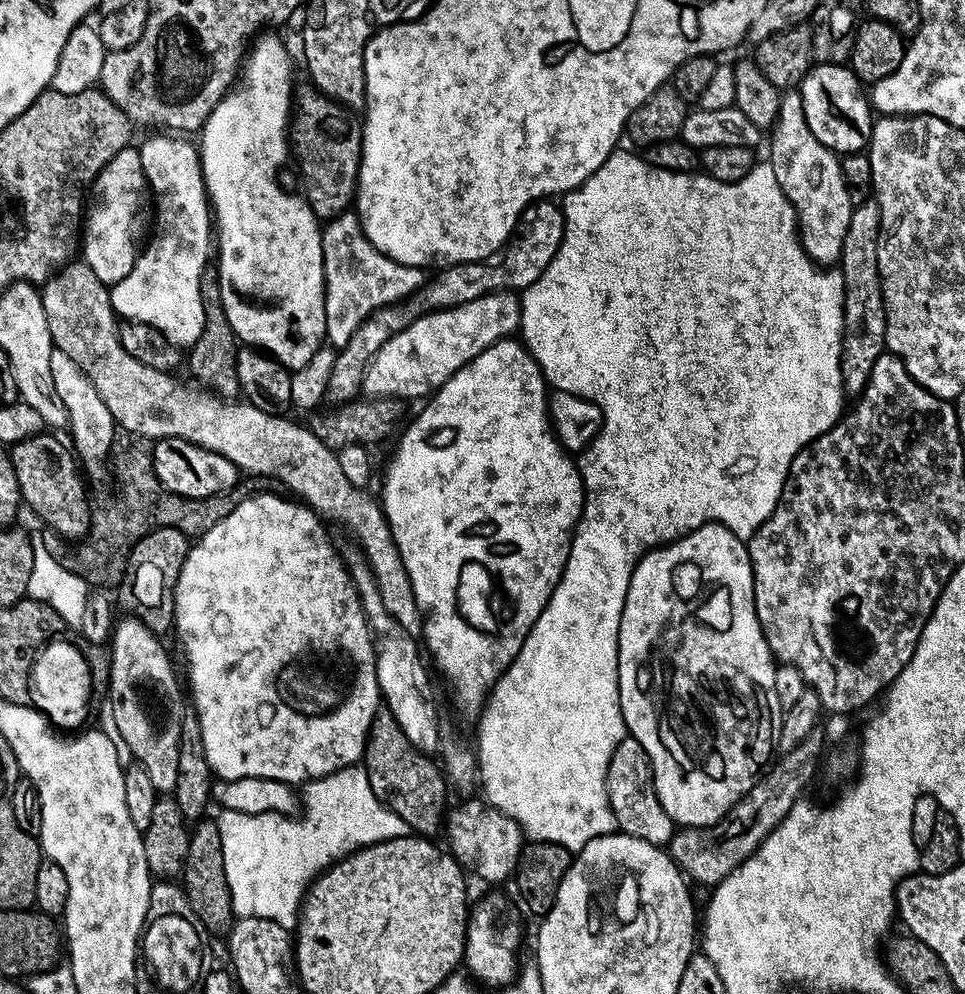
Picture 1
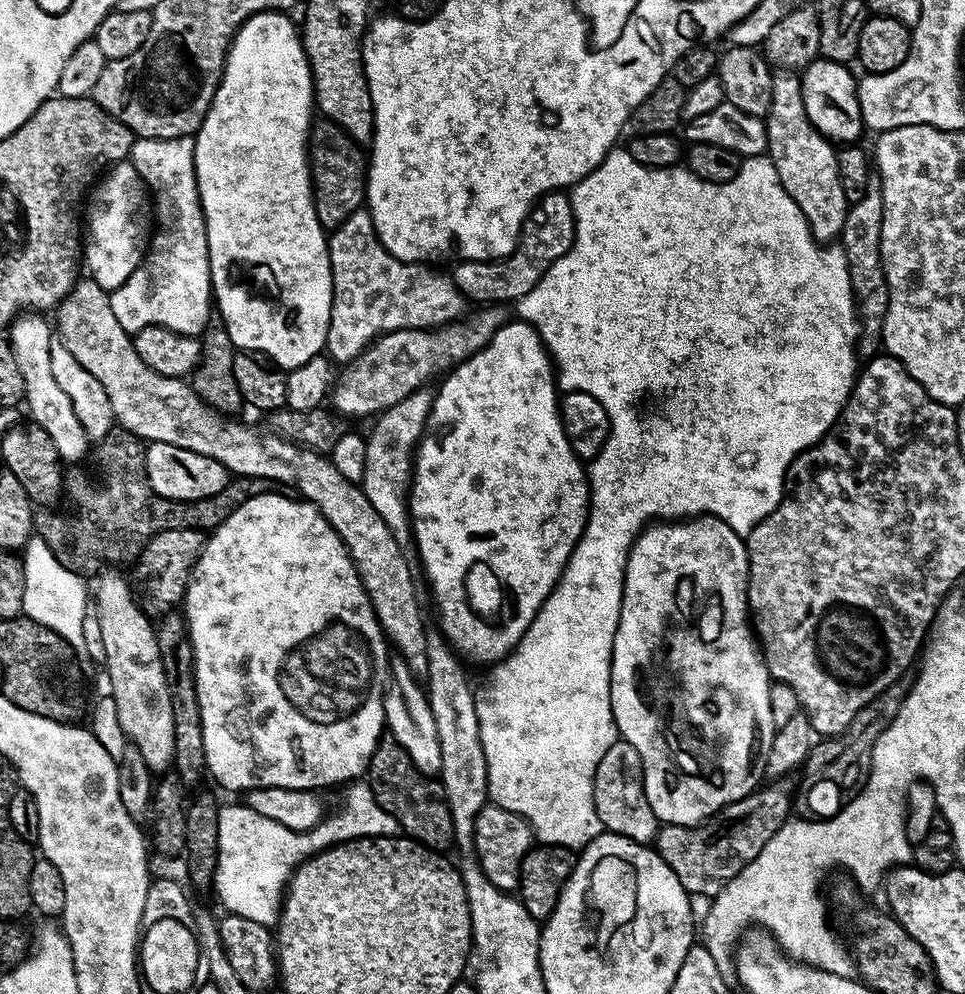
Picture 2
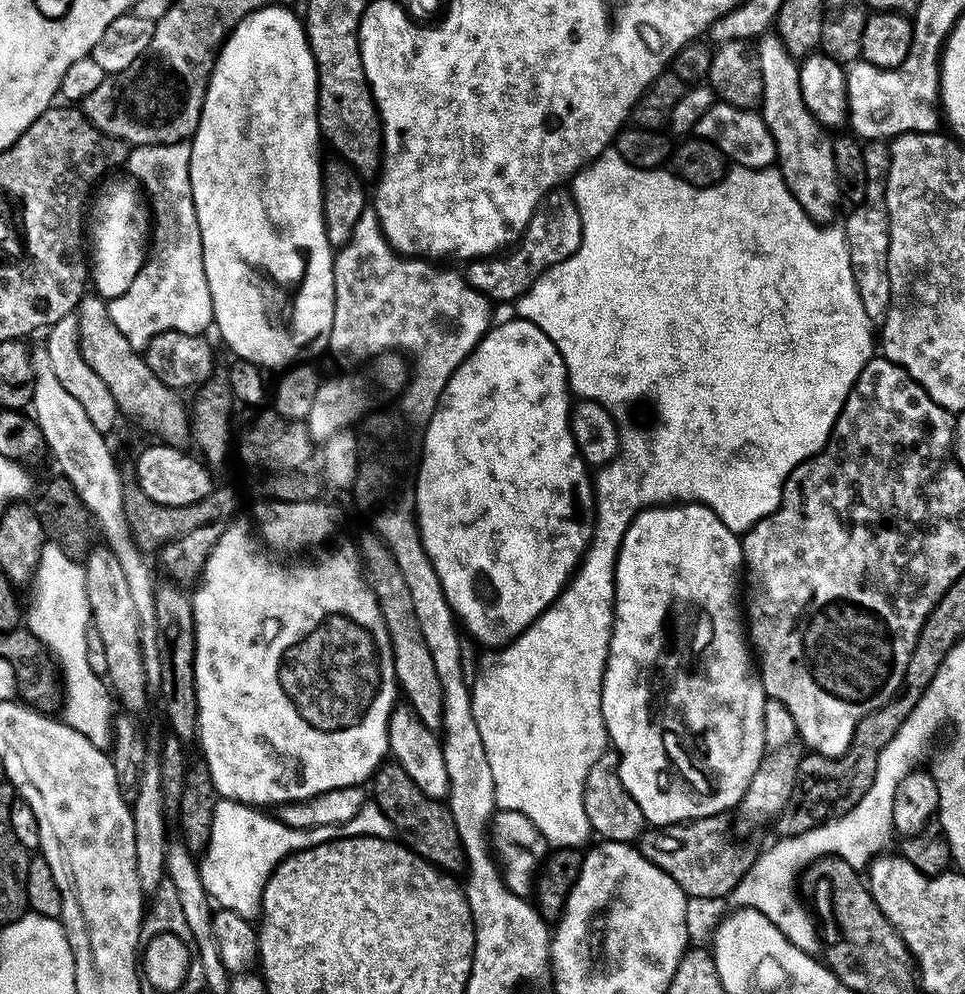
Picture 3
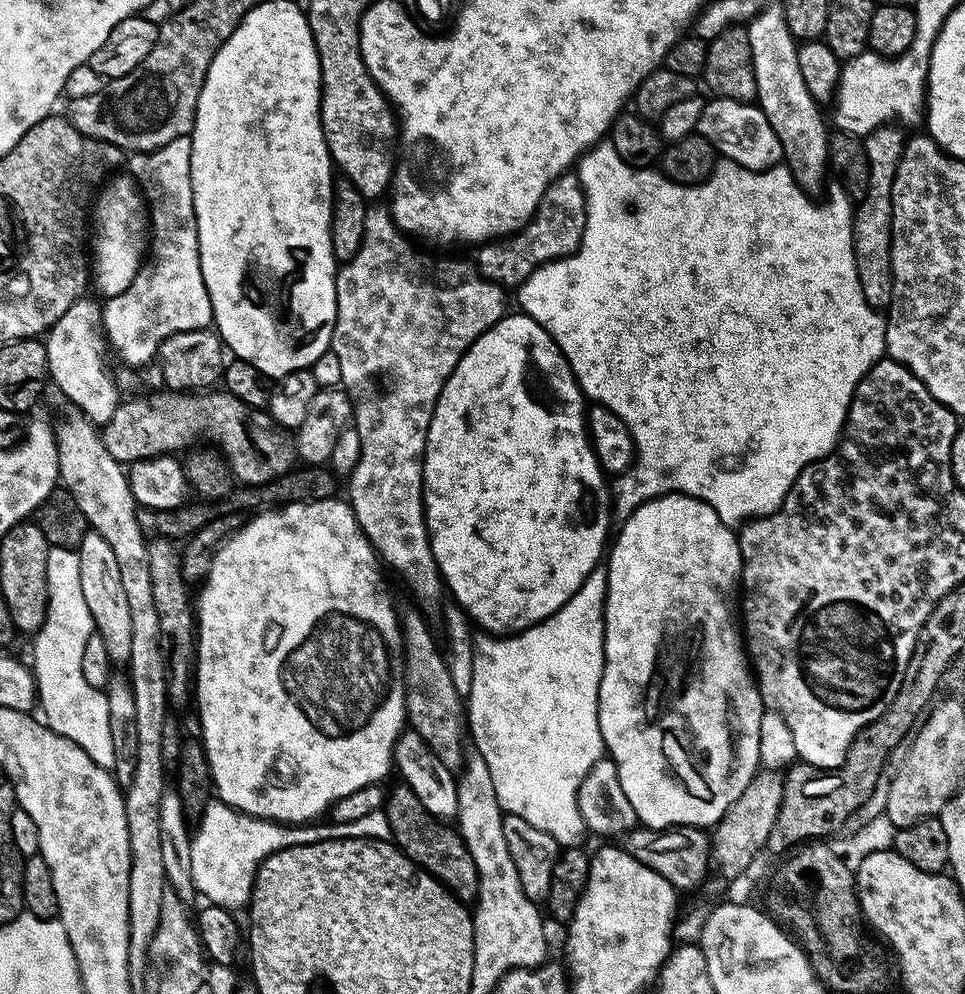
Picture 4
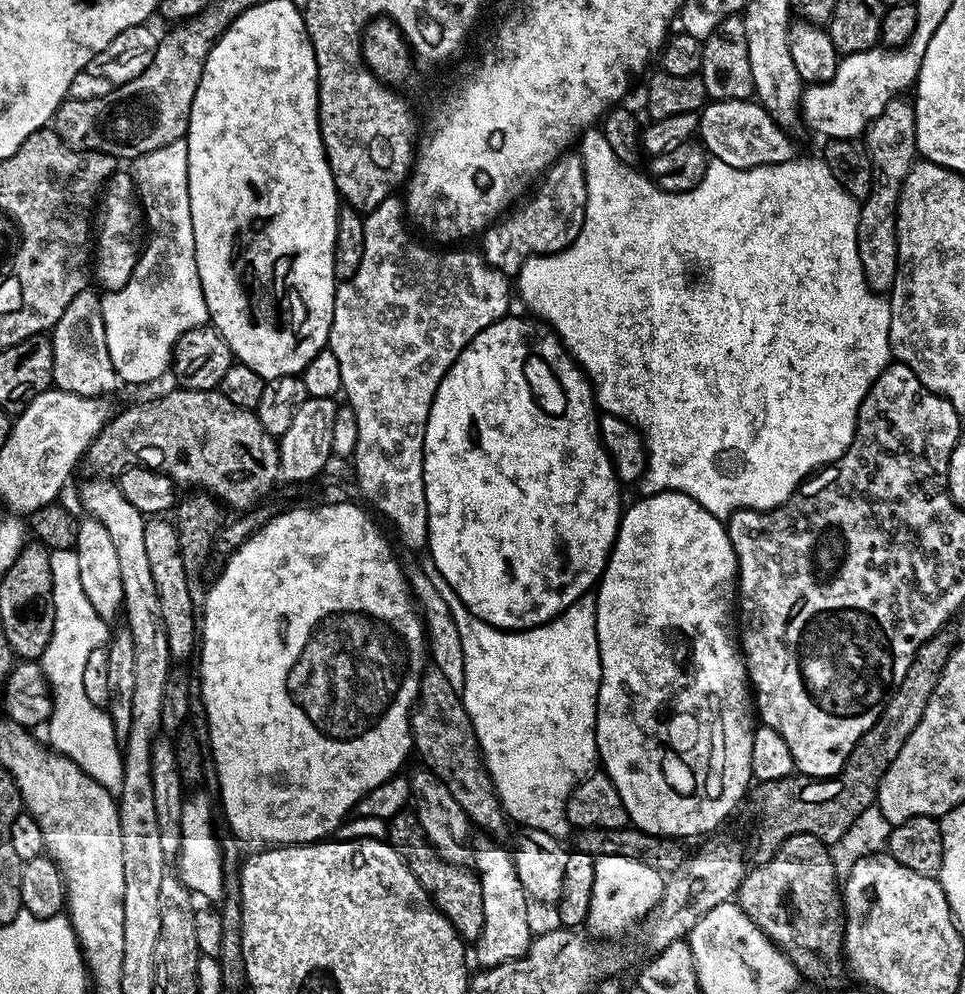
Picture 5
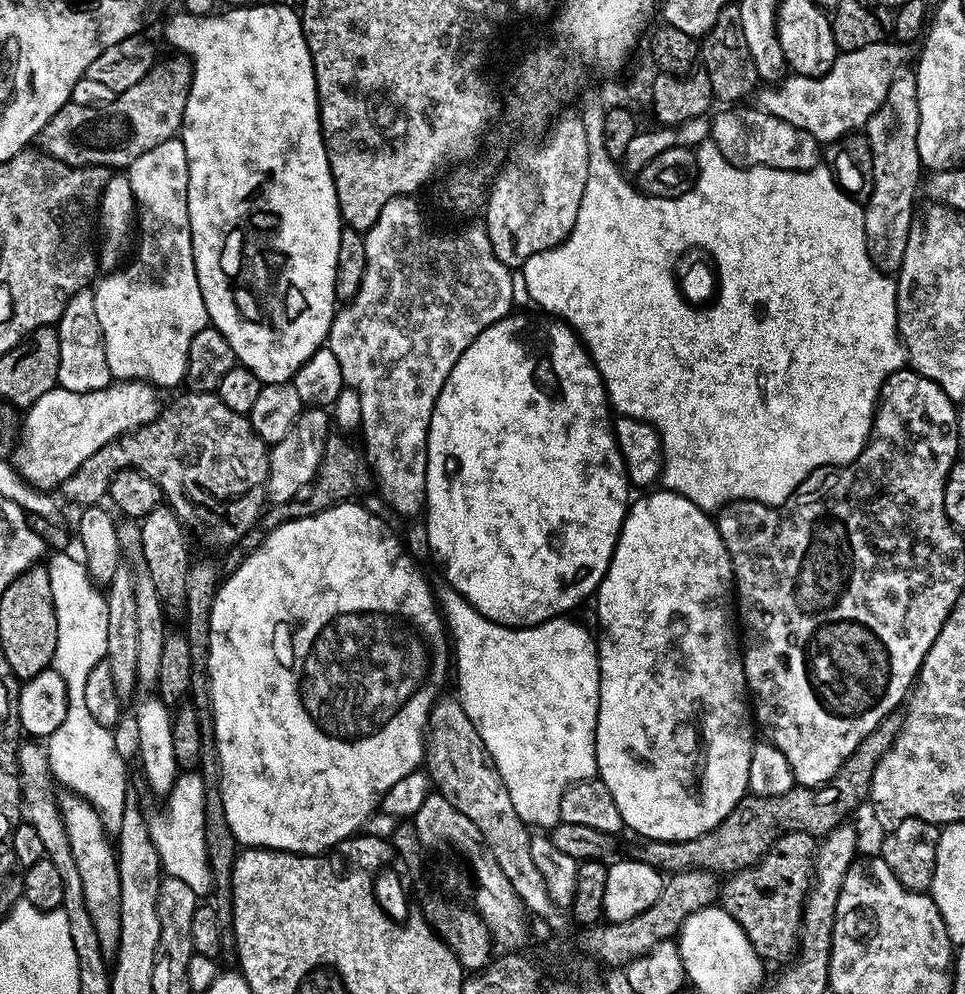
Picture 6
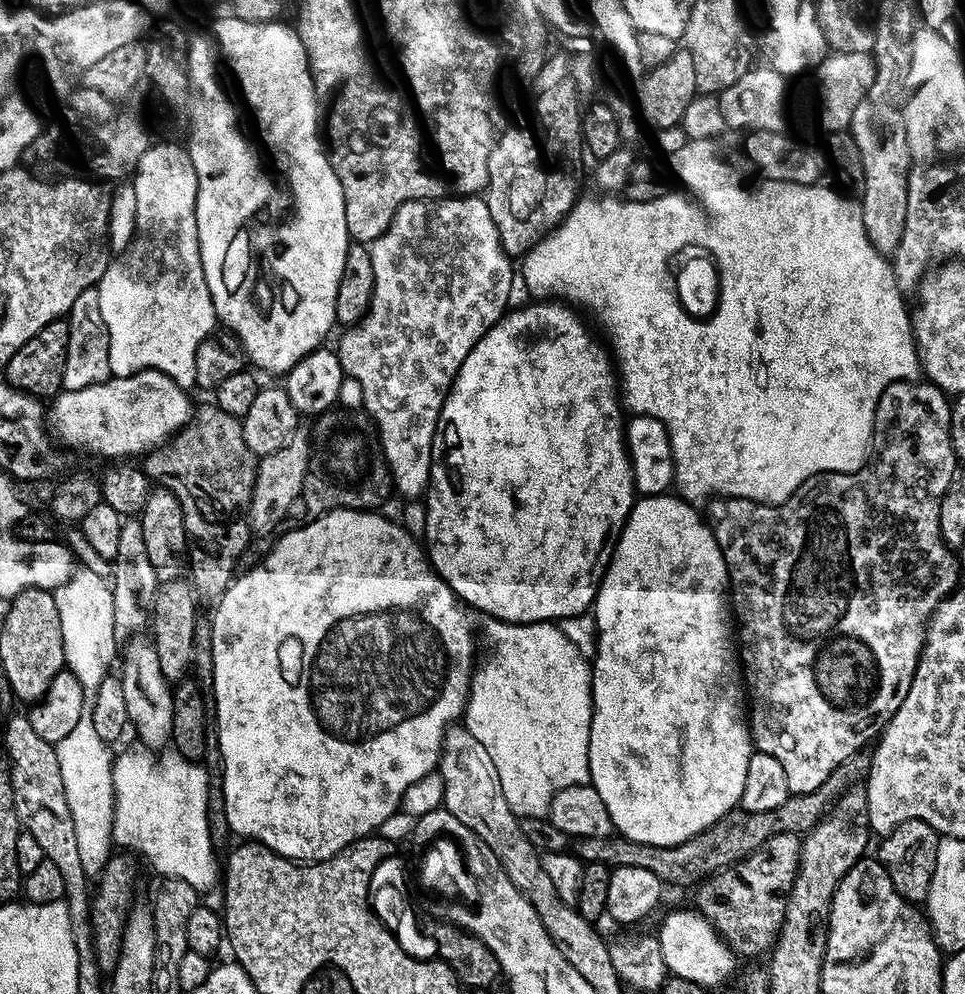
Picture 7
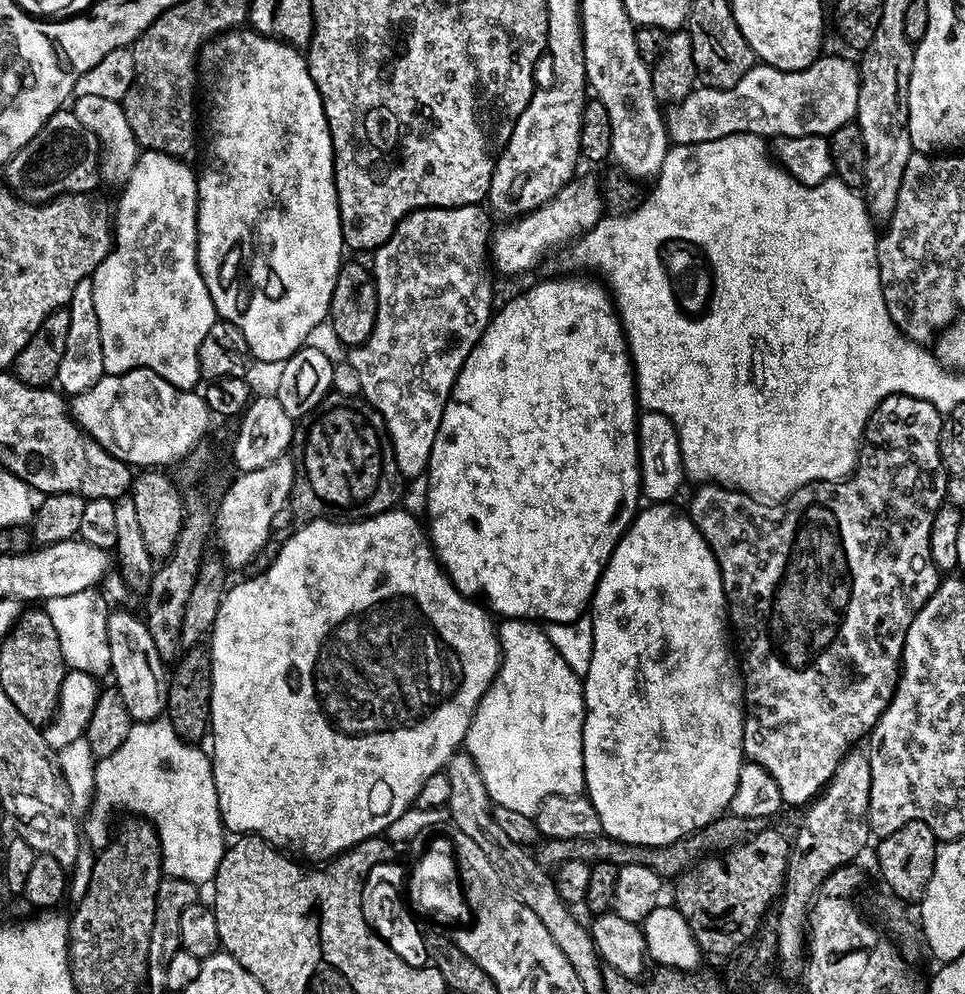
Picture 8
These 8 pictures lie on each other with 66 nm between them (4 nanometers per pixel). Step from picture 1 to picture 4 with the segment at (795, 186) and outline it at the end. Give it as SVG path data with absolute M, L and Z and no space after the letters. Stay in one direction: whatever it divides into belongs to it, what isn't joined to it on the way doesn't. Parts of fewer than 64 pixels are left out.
M769 2L753 20L748 21L746 27L754 62L755 103L766 114L766 122L774 126L774 134L778 134L778 142L782 142L783 163L792 171L792 177L805 192L816 194L824 184L824 175L827 177L830 172L830 128L820 117L818 102L810 90L806 90L802 69L798 67L798 41L790 34L790 26L786 26L784 11L778 2Z

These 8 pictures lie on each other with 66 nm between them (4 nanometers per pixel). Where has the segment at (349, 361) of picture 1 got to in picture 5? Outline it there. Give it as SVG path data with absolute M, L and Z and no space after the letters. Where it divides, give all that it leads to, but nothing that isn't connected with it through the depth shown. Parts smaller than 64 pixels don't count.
M565 154L553 162L552 167L535 185L536 196L530 197L517 212L509 211L484 229L484 261L503 276L519 276L522 266L531 256L549 256L561 252L578 238L584 225L588 195L584 177L584 157L580 154L571 155Z

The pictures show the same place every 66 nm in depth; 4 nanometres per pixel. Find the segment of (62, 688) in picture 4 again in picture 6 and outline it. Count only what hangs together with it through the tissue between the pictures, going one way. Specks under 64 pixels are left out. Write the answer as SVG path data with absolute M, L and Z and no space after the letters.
M63 550L55 553L56 558L47 561L46 567L50 574L50 590L54 594L54 610L58 618L58 646L54 650L52 667L58 674L62 674L62 682L66 682L68 705L66 718L62 718L62 726L54 730L54 734L47 737L46 751L51 775L65 784L69 793L75 794L88 801L100 815L100 821L105 829L118 830L122 826L122 814L128 800L128 772L124 769L124 760L116 749L113 729L102 726L90 714L86 707L86 678L90 678L90 670L94 666L105 663L107 654L107 602L103 591L94 583L85 565L68 558Z

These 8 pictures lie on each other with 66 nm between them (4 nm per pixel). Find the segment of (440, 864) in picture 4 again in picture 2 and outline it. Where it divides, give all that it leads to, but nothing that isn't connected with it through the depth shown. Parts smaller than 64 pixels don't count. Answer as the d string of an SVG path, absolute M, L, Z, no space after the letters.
M391 738L381 739L368 764L366 783L374 794L378 806L395 818L399 831L412 840L436 852L452 848L456 839L450 806L444 799L444 785L439 779L423 776L410 762L410 754Z

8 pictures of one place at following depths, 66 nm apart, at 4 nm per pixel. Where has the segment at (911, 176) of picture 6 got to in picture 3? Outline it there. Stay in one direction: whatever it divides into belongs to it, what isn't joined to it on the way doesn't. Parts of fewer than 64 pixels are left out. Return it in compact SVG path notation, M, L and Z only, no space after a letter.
M870 140L864 144L866 158L866 198L851 209L848 221L842 224L850 250L850 266L854 270L854 286L858 286L858 298L871 318L873 325L883 325L890 310L890 218L886 210L886 178L890 170L890 150L882 140Z

